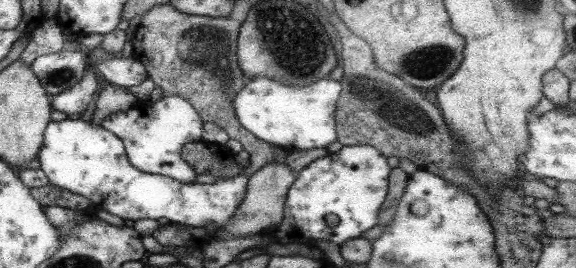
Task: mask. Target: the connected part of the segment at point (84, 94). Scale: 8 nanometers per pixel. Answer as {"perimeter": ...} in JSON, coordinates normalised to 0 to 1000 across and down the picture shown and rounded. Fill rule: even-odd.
{"perimeter":[[[149,261],[137,302],[123,328],[113,332],[104,351],[94,351],[87,392],[90,410],[120,425],[142,425],[148,418],[148,399],[158,373],[161,351],[168,336],[168,295],[160,269]]]}

